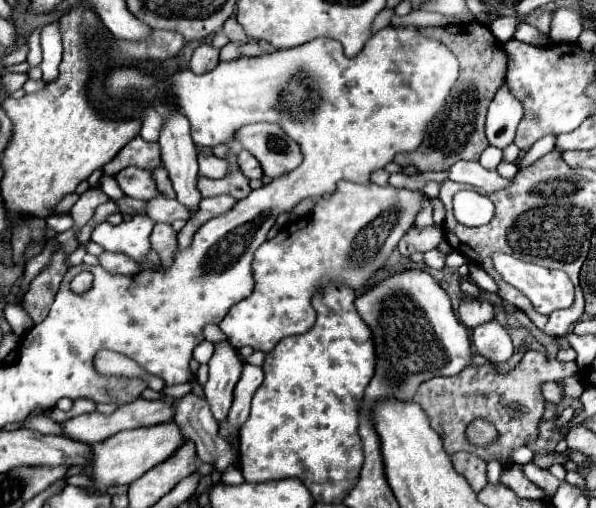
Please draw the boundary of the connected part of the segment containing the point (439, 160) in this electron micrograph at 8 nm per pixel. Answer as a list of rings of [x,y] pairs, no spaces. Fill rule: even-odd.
[[[480,22],[470,24],[450,24],[440,28],[422,28],[422,34],[440,40],[450,48],[450,52],[460,62],[460,76],[454,84],[454,90],[448,98],[448,104],[442,108],[442,114],[434,120],[430,136],[416,152],[396,154],[394,162],[400,166],[414,166],[420,172],[428,170],[448,170],[458,160],[478,160],[480,154],[488,148],[484,134],[484,120],[488,104],[492,102],[498,86],[506,78],[506,54],[502,44],[490,34],[488,26]]]

